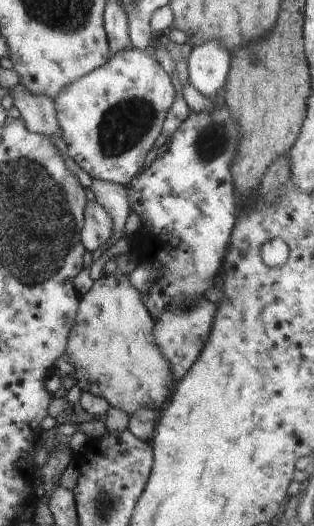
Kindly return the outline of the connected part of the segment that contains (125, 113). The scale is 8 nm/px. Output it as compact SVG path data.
M131 48L69 83L55 97L54 105L67 153L80 169L92 180L127 186L161 135L173 99L175 87L154 56Z

